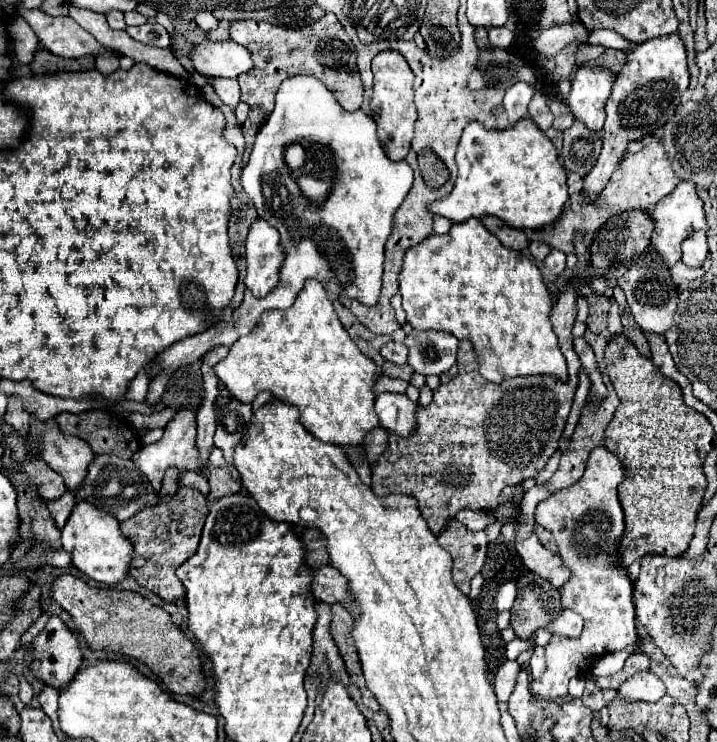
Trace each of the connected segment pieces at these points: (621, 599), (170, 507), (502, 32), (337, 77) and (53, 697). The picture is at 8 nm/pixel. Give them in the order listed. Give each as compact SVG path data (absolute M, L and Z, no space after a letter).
M603 445L595 447L587 459L583 477L569 489L551 493L537 505L535 521L553 533L559 557L571 571L571 579L561 585L561 605L579 613L585 619L583 633L577 639L553 635L545 647L547 667L541 679L531 681L535 695L555 699L567 695L567 685L573 677L583 677L593 663L605 653L619 651L639 641L633 605L633 581L627 567L621 563L619 543L625 531L623 509L617 499L617 485L623 481L619 459Z
M181 487L167 503L145 507L139 515L121 523L121 533L133 545L129 575L139 583L139 587L145 587L163 601L179 601L185 597L185 587L177 579L175 569L195 555L207 513L207 499L199 491Z
M491 27L489 29L489 41L493 47L507 49L513 43L513 39L515 39L515 35L509 27Z
M325 13L325 17L317 23L295 31L275 27L265 21L233 21L231 39L247 47L255 59L253 71L249 71L247 75L239 75L241 101L251 107L261 107L265 111L265 117L273 109L273 99L279 85L291 75L311 75L319 79L335 95L337 103L345 111L361 109L363 85L355 65L355 47L335 15Z
M45 687L39 695L39 703L41 703L41 709L51 717L51 721L57 725L57 691L53 687Z

